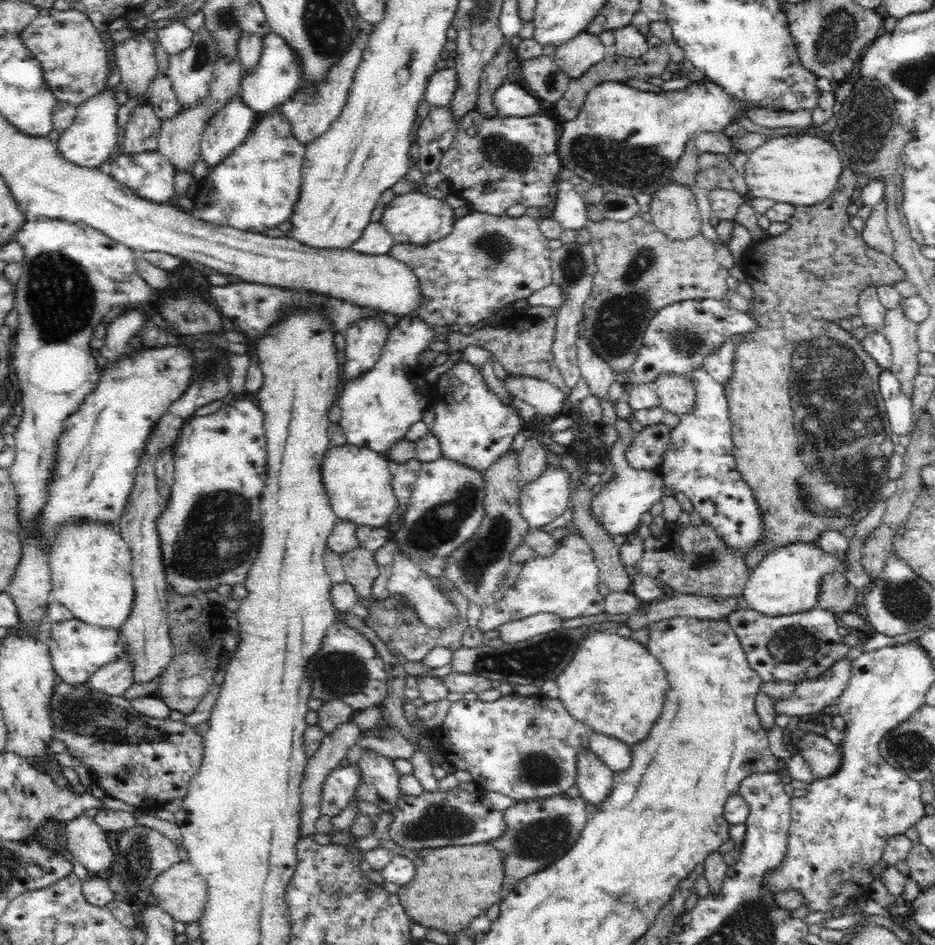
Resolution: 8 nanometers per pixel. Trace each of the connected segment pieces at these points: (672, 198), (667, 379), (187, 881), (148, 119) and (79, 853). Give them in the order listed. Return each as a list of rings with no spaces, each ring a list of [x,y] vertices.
[[[670,180],[651,198],[648,212],[658,230],[680,241],[700,233],[702,218],[691,188]]]
[[[678,373],[659,374],[652,383],[664,411],[684,416],[694,406],[696,391],[688,376]]]
[[[190,861],[169,866],[151,885],[151,897],[157,906],[174,917],[175,921],[196,922],[208,900],[206,881]]]
[[[142,104],[134,108],[130,120],[125,125],[126,138],[122,144],[122,152],[141,154],[157,151],[157,135],[161,121],[151,104]]]
[[[85,814],[64,823],[66,846],[90,875],[106,877],[111,872],[114,852],[101,826]]]

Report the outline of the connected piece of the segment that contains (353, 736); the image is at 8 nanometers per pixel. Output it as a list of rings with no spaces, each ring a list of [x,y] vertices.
[[[352,719],[340,724],[330,734],[324,736],[320,748],[308,760],[301,784],[301,821],[299,831],[302,835],[310,835],[315,831],[314,824],[316,824],[316,819],[321,815],[320,790],[322,790],[322,784],[324,784],[326,777],[330,775],[330,772],[339,767],[341,761],[346,758],[348,748],[356,745],[358,738],[361,736],[360,731],[358,725]]]

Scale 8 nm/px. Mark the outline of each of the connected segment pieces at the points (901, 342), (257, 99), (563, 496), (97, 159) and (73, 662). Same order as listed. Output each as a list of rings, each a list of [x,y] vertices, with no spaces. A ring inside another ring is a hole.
[[[900,304],[898,308],[886,311],[881,331],[892,347],[889,371],[900,383],[902,394],[910,399],[914,394],[914,377],[918,374],[919,364],[917,328],[918,324],[906,318]]]
[[[272,32],[262,38],[262,50],[256,66],[242,74],[241,99],[257,114],[272,110],[274,106],[284,104],[296,93],[301,79],[301,70],[294,49],[281,37]]]
[[[551,465],[542,476],[521,488],[519,507],[531,529],[550,524],[570,507],[573,484],[568,470]]]
[[[114,88],[104,89],[95,94],[78,108],[72,124],[60,134],[58,151],[64,159],[85,168],[106,168],[110,154],[118,145],[118,97]]]
[[[74,617],[66,622],[52,623],[52,638],[47,642],[54,673],[66,685],[72,686],[86,683],[102,666],[117,662],[125,652],[124,640],[119,630],[97,628]]]

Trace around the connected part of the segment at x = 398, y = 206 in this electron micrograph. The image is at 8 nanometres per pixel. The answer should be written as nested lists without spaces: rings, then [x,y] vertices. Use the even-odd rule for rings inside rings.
[[[410,192],[394,196],[392,201],[384,206],[384,214],[379,222],[394,237],[395,242],[424,246],[428,242],[436,242],[436,240],[448,236],[452,232],[456,220],[454,220],[452,206],[448,202],[422,194],[422,192]]]

